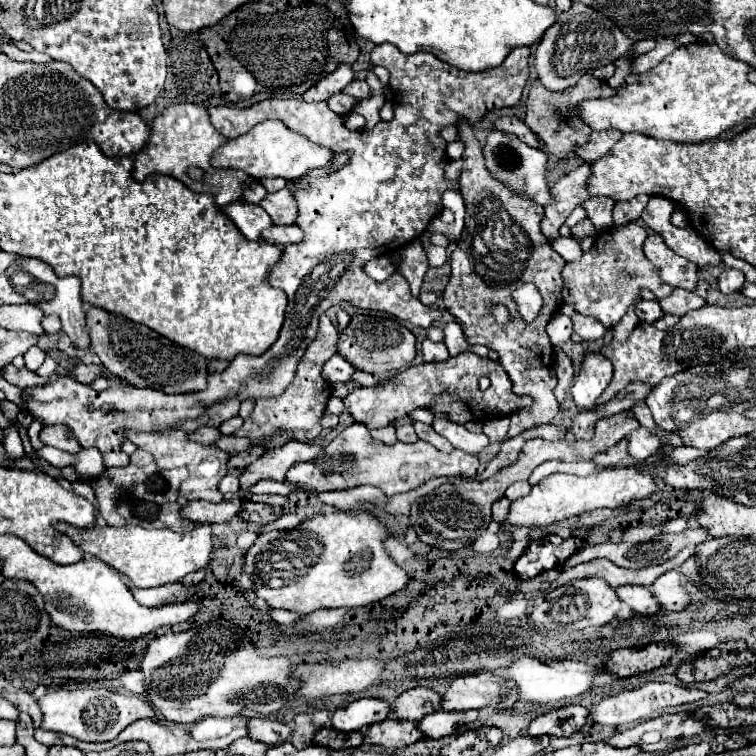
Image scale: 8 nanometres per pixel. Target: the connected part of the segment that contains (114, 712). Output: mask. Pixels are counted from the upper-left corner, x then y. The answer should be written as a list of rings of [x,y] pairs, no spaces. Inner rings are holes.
[[[105,688],[93,690],[55,690],[47,692],[43,698],[39,698],[39,706],[43,712],[43,724],[45,730],[55,730],[61,734],[69,734],[83,742],[107,742],[117,738],[117,734],[141,718],[155,718],[155,710],[137,696],[123,696],[113,694]]]

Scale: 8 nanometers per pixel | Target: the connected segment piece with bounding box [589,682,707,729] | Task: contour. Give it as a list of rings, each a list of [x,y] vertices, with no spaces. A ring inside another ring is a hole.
[[[649,682],[649,684],[641,686],[641,688],[623,690],[623,692],[617,694],[617,696],[609,696],[609,698],[601,700],[597,706],[591,708],[589,720],[597,722],[597,724],[601,724],[601,726],[615,726],[615,728],[618,729],[626,729],[633,727],[635,724],[639,724],[642,719],[654,717],[663,712],[665,708],[673,708],[673,706],[681,706],[681,704],[689,704],[689,702],[699,702],[699,700],[703,700],[703,698],[707,698],[707,692],[697,690],[697,688],[685,688],[685,686],[675,686],[675,684]],[[647,714],[649,714],[649,716]],[[625,724],[631,724],[631,726],[625,728]]]

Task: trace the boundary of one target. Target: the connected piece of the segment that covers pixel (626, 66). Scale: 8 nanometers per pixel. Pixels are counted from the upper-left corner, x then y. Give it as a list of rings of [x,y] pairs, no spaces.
[[[629,54],[621,56],[621,60],[615,62],[615,74],[607,80],[607,84],[611,84],[611,88],[619,88],[619,84],[625,84],[625,78],[631,74],[631,64],[633,58]]]

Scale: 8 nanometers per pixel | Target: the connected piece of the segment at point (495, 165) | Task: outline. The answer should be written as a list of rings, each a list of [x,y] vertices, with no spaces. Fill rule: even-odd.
[[[493,130],[487,136],[487,144],[483,148],[483,156],[485,156],[487,168],[491,168],[491,174],[495,174],[509,188],[527,194],[531,200],[535,200],[541,206],[549,204],[551,192],[549,192],[549,186],[547,186],[547,156],[541,150],[527,146],[525,142],[521,142],[513,134]]]

